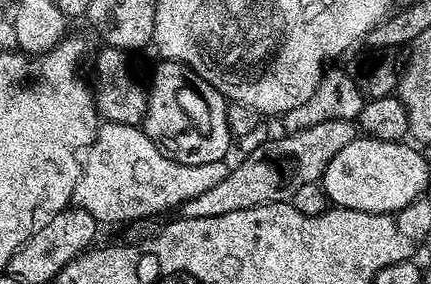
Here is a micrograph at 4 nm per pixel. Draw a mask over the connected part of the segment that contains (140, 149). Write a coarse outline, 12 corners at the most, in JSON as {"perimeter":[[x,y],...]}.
{"perimeter":[[104,123],[72,205],[97,223],[179,210],[226,179],[134,125]]}

